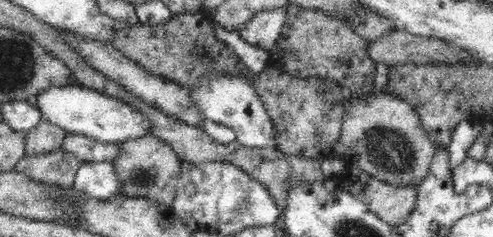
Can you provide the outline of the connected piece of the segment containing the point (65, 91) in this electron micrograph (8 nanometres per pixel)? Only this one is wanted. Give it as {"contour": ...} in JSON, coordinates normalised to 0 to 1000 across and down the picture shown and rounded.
{"contour":[[[103,363],[73,401],[75,460],[85,511],[118,527],[138,553],[187,578],[213,603],[247,599],[276,578],[304,570],[306,515],[290,498],[264,435],[201,392],[170,363]]]}

